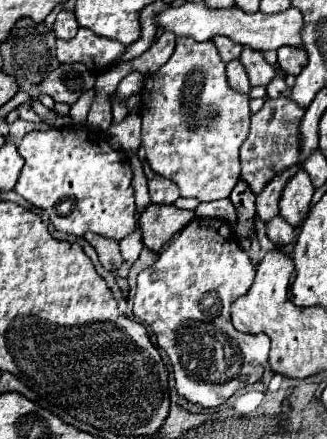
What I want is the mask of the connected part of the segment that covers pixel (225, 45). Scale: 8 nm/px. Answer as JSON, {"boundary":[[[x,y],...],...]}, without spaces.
{"boundary":[[[217,36],[217,38],[213,38],[213,42],[215,42],[215,46],[219,50],[219,56],[225,64],[231,62],[231,60],[237,60],[241,56],[241,50],[243,50],[241,44],[235,44],[235,42],[227,40],[225,36]]]}

